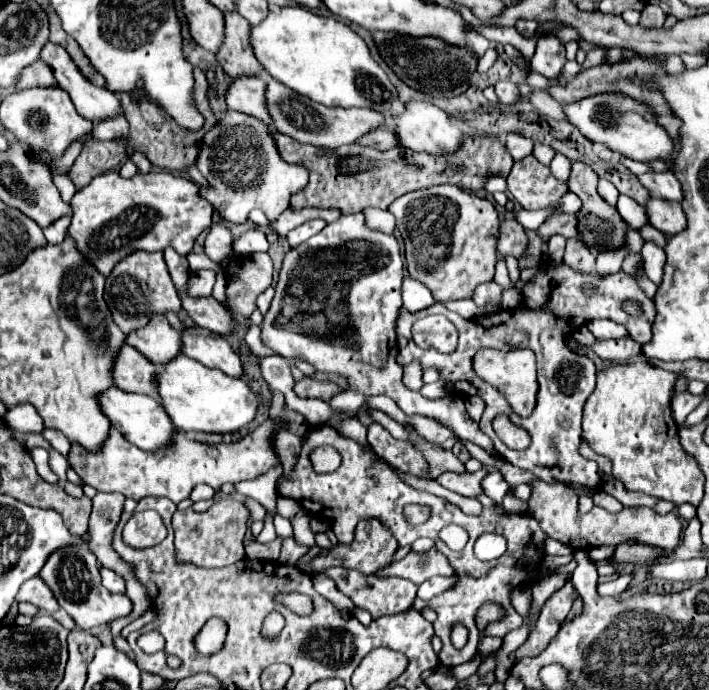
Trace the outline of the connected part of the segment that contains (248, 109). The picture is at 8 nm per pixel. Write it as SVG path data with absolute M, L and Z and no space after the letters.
M237 76L225 90L225 102L229 110L245 112L271 126L271 118L265 110L265 78L263 76Z

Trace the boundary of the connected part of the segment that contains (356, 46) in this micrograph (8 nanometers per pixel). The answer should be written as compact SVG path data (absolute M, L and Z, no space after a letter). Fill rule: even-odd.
M285 6L279 14L273 14L269 10L269 16L257 24L251 26L249 42L253 48L253 54L257 56L259 64L263 64L265 72L279 80L281 84L289 86L291 90L299 92L301 96L307 96L313 102L319 102L323 106L341 106L341 108L373 108L377 112L389 112L391 100L397 98L395 86L389 82L385 70L373 60L369 54L367 44L343 22L335 18L317 16L307 8L301 6Z

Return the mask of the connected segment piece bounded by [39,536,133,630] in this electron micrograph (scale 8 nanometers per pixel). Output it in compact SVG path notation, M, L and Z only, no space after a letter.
M81 536L83 544L73 544L69 548L61 548L49 556L45 568L41 568L39 578L49 584L53 596L57 596L59 606L75 620L75 624L83 630L91 630L103 624L109 624L115 618L127 616L131 612L131 600L125 594L111 594L101 584L101 574L97 566L97 558L89 548L89 536Z

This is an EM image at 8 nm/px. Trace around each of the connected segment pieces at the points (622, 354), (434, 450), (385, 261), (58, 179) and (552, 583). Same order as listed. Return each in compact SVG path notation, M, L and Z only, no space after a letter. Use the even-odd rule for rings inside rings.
M625 336L619 340L597 342L591 346L591 350L603 360L629 360L641 354L641 344L635 342L631 336Z
M407 426L407 430L411 432L411 440L413 440L415 448L423 452L425 460L427 460L429 466L431 466L429 478L435 480L439 474L443 474L443 472L447 472L447 470L465 472L465 466L461 464L461 460L457 460L457 456L455 456L453 452L447 452L447 450L443 450L441 446L427 442L425 438L421 438L421 436L419 436L413 428L409 428L409 426Z
M363 212L341 216L339 220L327 224L319 234L297 246L285 260L279 272L279 280L275 286L275 298L271 302L269 312L263 318L261 324L261 342L271 348L275 354L283 358L299 358L309 364L313 364L319 372L331 372L341 374L349 380L349 390L334 396L330 400L333 408L343 410L345 414L331 416L327 424L337 426L339 420L351 418L357 414L357 410L363 406L367 396L385 394L395 400L395 404L405 414L423 414L429 418L435 418L439 422L449 424L453 432L467 440L481 446L489 456L503 460L501 454L493 448L493 442L485 432L481 432L479 424L473 422L467 412L465 404L457 396L445 396L439 400L427 400L419 392L411 392L403 386L401 374L403 368L395 362L397 358L397 342L395 342L395 320L401 310L401 280L403 280L403 260L399 254L399 242L395 236L389 236L385 232L369 230L365 224Z
M51 168L51 172L53 172L53 184L57 184L57 188L59 188L63 200L65 200L65 202L71 202L73 194L77 192L75 184L69 180L67 174L61 174L61 172L57 172L57 170L53 170L53 168Z
M549 574L545 576L543 580L539 580L535 586L533 586L533 604L531 604L531 630L535 628L535 622L537 622L537 616L539 616L539 610L541 606L545 604L545 600L559 588L563 588L563 584L569 580L569 574Z

